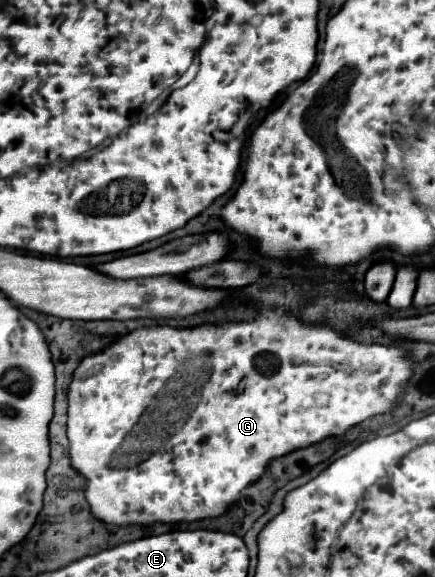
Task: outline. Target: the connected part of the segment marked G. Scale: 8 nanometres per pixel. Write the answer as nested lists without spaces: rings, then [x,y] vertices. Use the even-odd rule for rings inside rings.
[[[261,310],[257,320],[253,320],[253,322],[239,322],[239,324],[227,322],[227,324],[223,324],[223,326],[199,326],[199,328],[191,328],[191,330],[189,330],[189,328],[187,328],[187,330],[173,330],[173,328],[169,328],[169,326],[141,328],[141,330],[135,330],[135,332],[123,336],[121,340],[117,340],[115,344],[111,344],[105,352],[95,354],[95,356],[87,356],[87,358],[79,364],[79,368],[75,370],[73,382],[71,382],[71,386],[69,386],[69,420],[67,420],[67,436],[69,436],[69,442],[71,442],[71,450],[69,450],[69,454],[71,454],[71,464],[73,464],[75,470],[79,470],[79,472],[89,480],[89,486],[87,486],[87,490],[85,490],[85,496],[87,496],[87,500],[89,500],[89,504],[91,504],[91,512],[95,514],[95,518],[99,518],[99,520],[103,520],[103,522],[123,526],[123,524],[183,522],[183,520],[185,520],[185,522],[193,522],[193,520],[201,520],[201,518],[219,516],[221,512],[225,512],[225,508],[227,508],[231,502],[235,502],[235,500],[239,498],[239,492],[241,492],[245,486],[249,486],[251,482],[255,482],[255,480],[263,474],[263,470],[265,470],[265,466],[267,466],[267,462],[269,462],[271,458],[283,456],[283,454],[287,454],[287,452],[291,452],[291,450],[297,450],[297,448],[305,448],[305,446],[309,446],[309,444],[315,444],[315,442],[327,438],[327,436],[339,436],[339,434],[343,434],[347,428],[351,428],[353,424],[359,424],[359,422],[363,422],[363,420],[367,420],[367,418],[371,418],[371,416],[375,416],[375,414],[387,412],[387,410],[391,408],[393,400],[403,392],[403,384],[407,384],[407,380],[411,378],[411,370],[413,370],[413,362],[409,360],[409,356],[405,356],[405,354],[403,354],[401,350],[397,350],[397,348],[389,348],[389,346],[385,346],[385,348],[381,348],[381,346],[361,346],[361,344],[357,344],[357,342],[353,342],[353,340],[349,340],[349,338],[341,338],[337,332],[333,332],[333,330],[329,330],[329,328],[303,326],[301,322],[297,322],[295,318],[291,318],[289,314],[285,314],[285,312],[273,312],[273,310]],[[317,390],[327,392],[329,402],[327,402],[325,406],[317,406]]]

